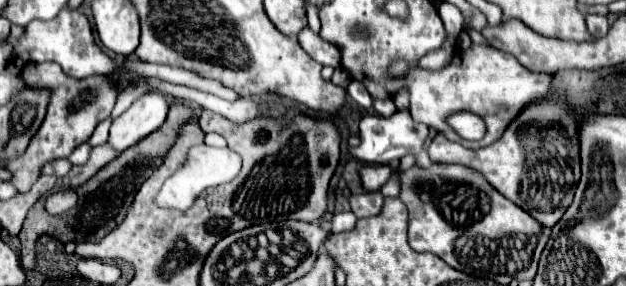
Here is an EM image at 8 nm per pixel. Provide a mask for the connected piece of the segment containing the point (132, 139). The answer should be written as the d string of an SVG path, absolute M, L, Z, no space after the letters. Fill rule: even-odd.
M141 95L123 115L113 121L107 143L113 145L117 155L123 153L159 129L167 117L167 111L169 101L163 95Z

